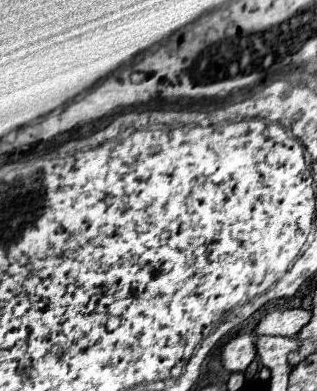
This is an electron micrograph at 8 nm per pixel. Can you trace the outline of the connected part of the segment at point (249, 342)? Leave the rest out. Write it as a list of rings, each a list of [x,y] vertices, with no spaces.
[[[243,333],[233,337],[223,349],[223,367],[227,371],[245,371],[257,355],[255,335]]]

